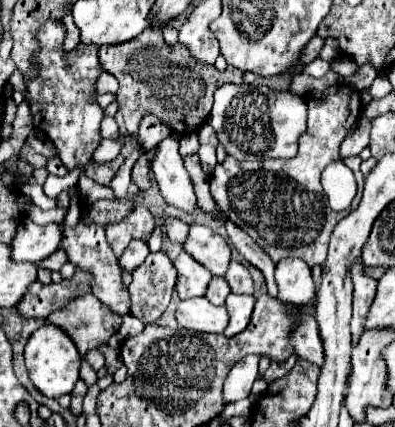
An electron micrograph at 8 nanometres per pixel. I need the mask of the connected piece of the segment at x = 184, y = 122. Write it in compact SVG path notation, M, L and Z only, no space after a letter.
M150 27L126 43L100 47L98 55L102 69L120 81L116 97L124 115L126 131L132 137L136 137L140 117L146 113L154 113L180 137L196 133L210 117L214 91L224 83L244 83L244 71L238 71L236 67L226 67L224 71L218 71L214 65L206 67L206 63L198 63L182 43L168 45L160 27Z

